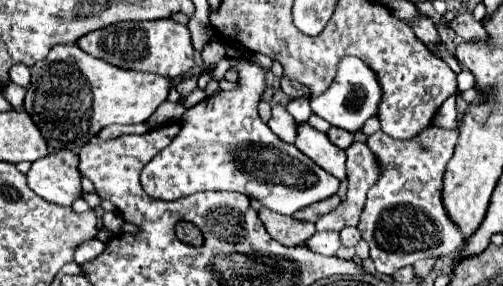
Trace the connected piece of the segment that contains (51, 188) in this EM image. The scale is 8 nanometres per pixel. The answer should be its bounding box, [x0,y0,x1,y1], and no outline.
[28,150,82,206]

